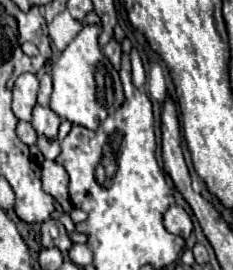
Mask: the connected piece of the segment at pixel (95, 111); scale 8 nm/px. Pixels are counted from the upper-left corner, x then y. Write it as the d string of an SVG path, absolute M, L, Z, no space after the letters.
M86 24L52 66L54 92L50 98L50 108L60 118L90 130L96 130L108 114L114 114L124 104L124 88L118 70L108 62L108 58L104 58L104 52L98 44L98 34L98 24Z

